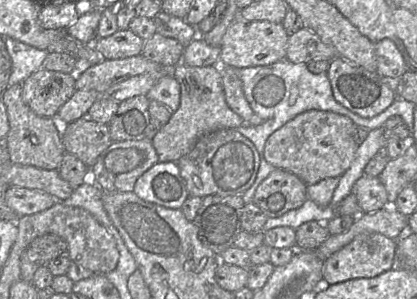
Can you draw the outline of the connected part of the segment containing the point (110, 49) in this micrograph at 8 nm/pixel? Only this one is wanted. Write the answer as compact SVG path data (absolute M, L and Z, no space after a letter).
M127 28L118 29L110 36L97 38L92 45L102 59L122 59L140 55L144 40Z

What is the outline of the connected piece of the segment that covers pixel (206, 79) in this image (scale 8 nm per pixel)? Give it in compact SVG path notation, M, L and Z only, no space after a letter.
M180 62L170 73L180 85L180 106L152 139L161 162L177 162L205 134L224 128L238 128L243 124L243 119L226 102L220 65L196 67Z

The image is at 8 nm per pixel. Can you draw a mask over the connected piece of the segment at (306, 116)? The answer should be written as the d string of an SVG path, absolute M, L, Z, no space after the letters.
M307 110L268 137L264 146L264 157L274 168L295 174L307 185L340 177L350 167L359 147L353 139L355 127L353 121L344 115L332 111Z

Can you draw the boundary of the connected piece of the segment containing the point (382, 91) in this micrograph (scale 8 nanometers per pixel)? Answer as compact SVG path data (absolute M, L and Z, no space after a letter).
M340 56L330 60L327 76L330 80L335 100L364 118L371 118L380 114L397 98L391 82L379 76L376 72L370 72Z

